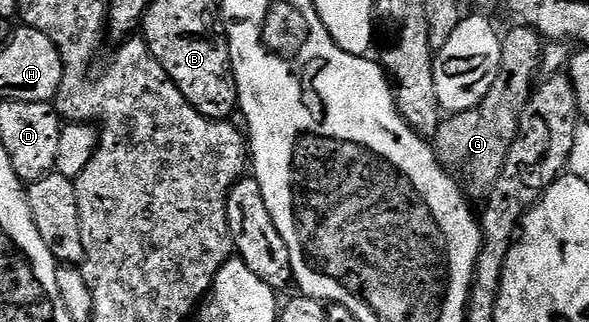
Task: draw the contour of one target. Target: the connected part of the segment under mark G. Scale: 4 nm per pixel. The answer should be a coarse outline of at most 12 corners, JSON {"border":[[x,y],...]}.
{"border":[[502,37],[501,66],[477,106],[440,120],[443,167],[486,198],[517,138],[545,43]]}

